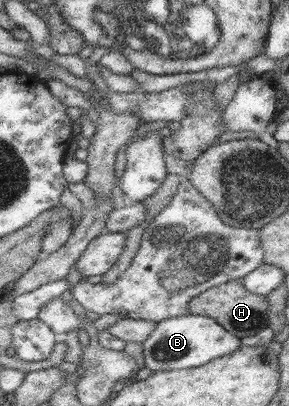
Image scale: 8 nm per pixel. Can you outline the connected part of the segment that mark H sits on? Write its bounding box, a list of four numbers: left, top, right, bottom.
[190,279,269,335]

